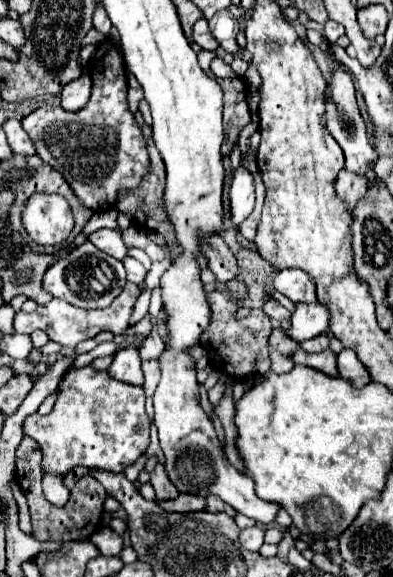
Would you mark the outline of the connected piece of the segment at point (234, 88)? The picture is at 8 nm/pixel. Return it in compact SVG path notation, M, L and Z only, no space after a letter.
M224 78L218 80L224 90L223 126L225 139L221 147L222 156L228 156L238 140L238 134L246 124L250 124L251 112L248 108L248 86L244 78Z

